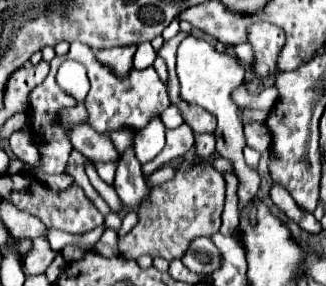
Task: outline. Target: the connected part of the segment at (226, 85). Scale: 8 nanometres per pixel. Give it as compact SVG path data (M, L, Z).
M193 35L185 37L185 41L179 45L177 51L177 75L179 75L179 95L185 103L199 105L213 113L217 117L217 153L229 161L233 161L235 175L239 179L239 207L249 203L259 189L259 173L249 167L243 159L243 147L245 147L245 135L243 135L243 123L241 123L241 111L231 99L231 93L243 83L243 65L233 53L219 53L213 45L209 45L203 39L195 39Z

